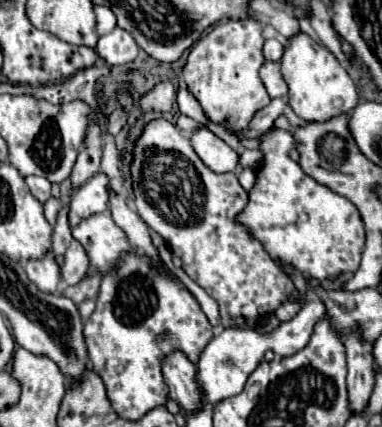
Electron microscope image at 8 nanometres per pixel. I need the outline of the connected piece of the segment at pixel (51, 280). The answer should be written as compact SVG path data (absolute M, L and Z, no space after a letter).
M51 250L39 260L27 260L23 266L27 276L39 286L39 290L57 292L61 284L61 276L59 276L59 264Z

